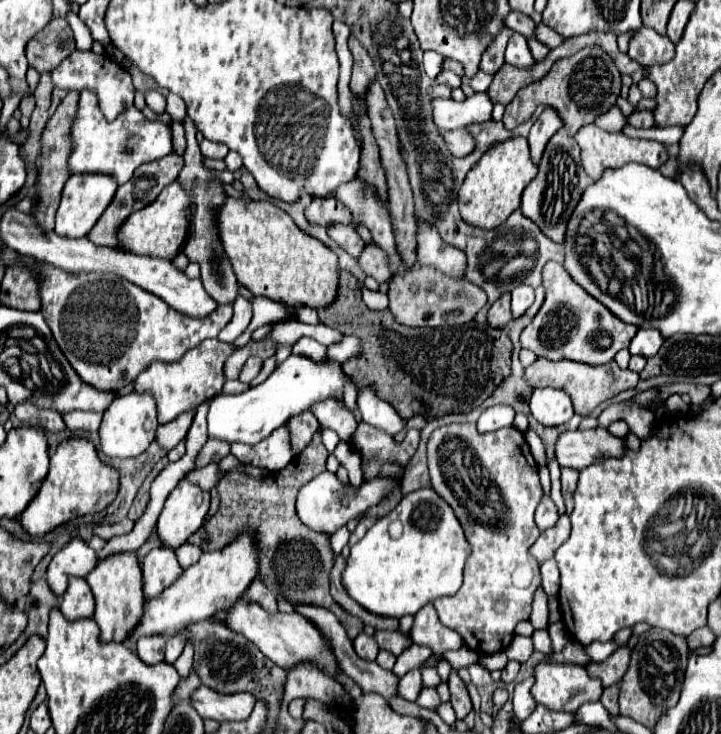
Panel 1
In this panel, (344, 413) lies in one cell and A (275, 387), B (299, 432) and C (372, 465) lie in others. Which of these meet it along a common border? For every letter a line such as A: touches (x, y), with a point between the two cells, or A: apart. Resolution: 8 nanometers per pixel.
A: touches (321, 401)
B: touches (316, 418)
C: touches (352, 432)

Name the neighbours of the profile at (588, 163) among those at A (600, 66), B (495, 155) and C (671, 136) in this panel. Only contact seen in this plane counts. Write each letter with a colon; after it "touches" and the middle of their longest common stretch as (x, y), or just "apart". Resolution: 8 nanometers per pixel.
A: touches (582, 126)
B: apart
C: touches (644, 138)

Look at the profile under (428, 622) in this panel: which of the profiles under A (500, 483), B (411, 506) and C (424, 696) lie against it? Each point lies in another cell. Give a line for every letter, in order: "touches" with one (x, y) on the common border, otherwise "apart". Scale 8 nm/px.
A: touches (447, 625)
B: touches (422, 607)
C: apart

